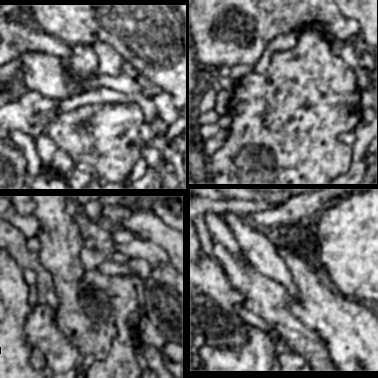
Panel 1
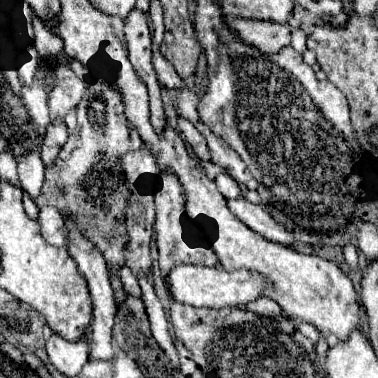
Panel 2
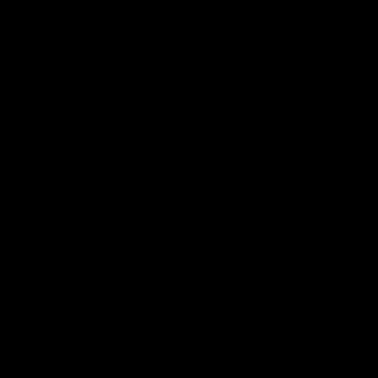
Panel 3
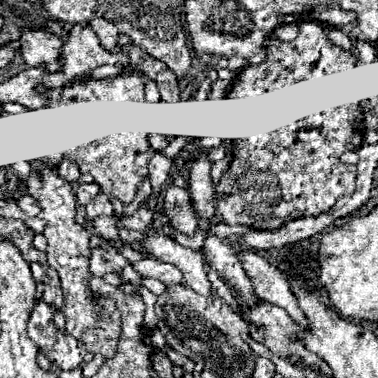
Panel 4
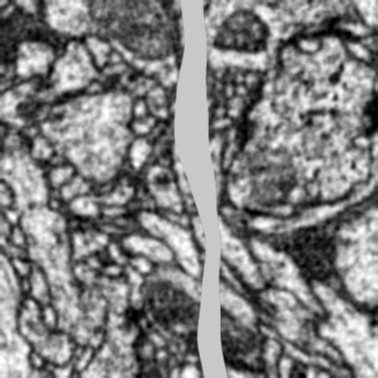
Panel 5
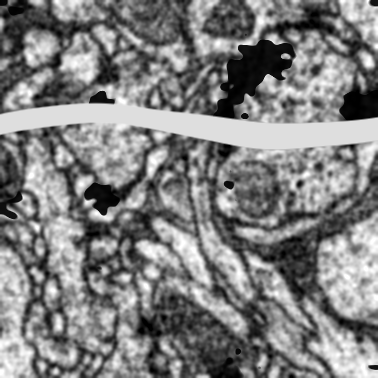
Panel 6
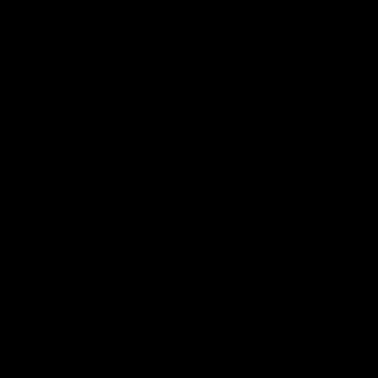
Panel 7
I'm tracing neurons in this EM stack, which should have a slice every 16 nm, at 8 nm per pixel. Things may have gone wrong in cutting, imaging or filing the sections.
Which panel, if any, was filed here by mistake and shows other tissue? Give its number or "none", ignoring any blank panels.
2

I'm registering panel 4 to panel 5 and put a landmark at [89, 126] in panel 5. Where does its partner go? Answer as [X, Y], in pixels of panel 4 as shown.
[110, 141]

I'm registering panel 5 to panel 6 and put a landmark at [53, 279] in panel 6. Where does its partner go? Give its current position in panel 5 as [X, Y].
[37, 271]

